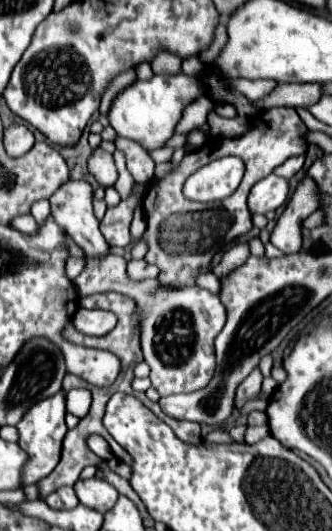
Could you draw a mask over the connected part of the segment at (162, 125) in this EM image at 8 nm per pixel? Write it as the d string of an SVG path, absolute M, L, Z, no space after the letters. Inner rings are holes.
M183 73L167 77L155 75L151 81L135 81L131 87L127 87L123 93L117 95L109 111L109 123L119 137L133 139L141 143L147 151L161 149L173 137L175 125L179 123L183 109L203 95L205 87L203 81L199 81L197 77L189 77Z

